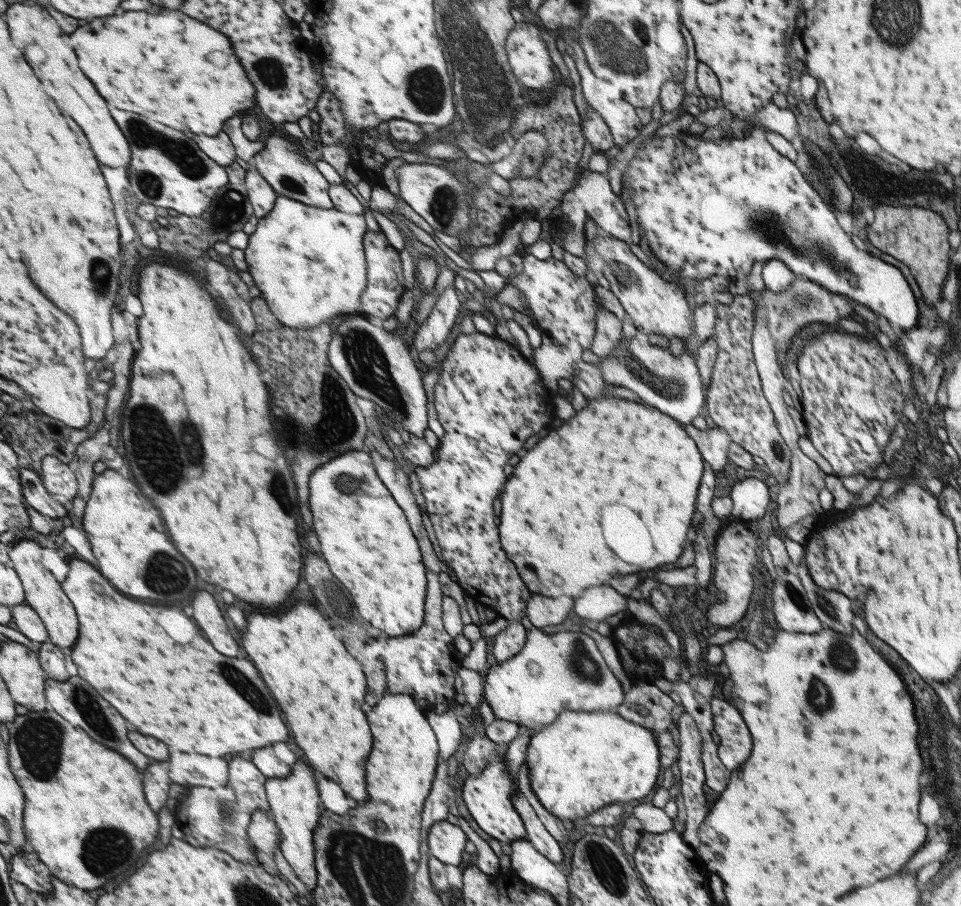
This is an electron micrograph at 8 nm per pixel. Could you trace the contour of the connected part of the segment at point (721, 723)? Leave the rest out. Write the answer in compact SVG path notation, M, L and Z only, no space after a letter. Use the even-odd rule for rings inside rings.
M715 695L711 700L713 730L720 737L718 756L728 770L738 770L752 752L752 740L740 711L730 701Z

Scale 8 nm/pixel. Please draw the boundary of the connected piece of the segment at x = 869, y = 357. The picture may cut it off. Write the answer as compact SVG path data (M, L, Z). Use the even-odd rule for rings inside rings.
M832 332L832 334L819 336L814 344L808 344L804 348L802 356L798 358L796 372L802 389L800 406L806 423L806 436L811 440L814 448L828 460L834 474L838 477L858 476L882 463L882 454L890 440L890 432L893 432L892 428L896 424L900 424L904 398L912 399L915 394L914 366L908 367L904 352L891 345L885 348L874 336Z

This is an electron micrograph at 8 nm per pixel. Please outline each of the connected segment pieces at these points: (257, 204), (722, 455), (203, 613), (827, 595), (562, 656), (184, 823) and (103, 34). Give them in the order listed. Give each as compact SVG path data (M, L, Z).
M260 169L251 170L248 173L247 185L251 203L256 209L256 216L266 218L276 207L279 192L270 184Z
M692 423L682 424L682 428L695 440L702 458L708 462L710 468L722 471L729 458L728 449L733 443L728 432L720 427L699 430Z
M200 592L198 598L194 600L194 608L196 608L196 618L198 618L200 626L204 626L204 632L208 634L208 638L212 638L212 642L216 642L216 648L222 654L238 658L242 652L240 644L238 644L236 636L232 634L232 628L228 626L228 622L224 622L224 612L222 612L218 600L214 598L214 594Z
M804 558L798 566L793 566L791 569L804 585L810 606L823 626L839 631L840 634L852 634L855 628L852 626L854 608L851 598L837 590L824 590L814 583Z
M527 616L522 618L521 623L526 629L527 638L523 649L508 660L498 661L495 666L490 665L483 673L485 701L491 706L495 718L539 731L544 726L551 725L564 710L617 710L624 700L624 689L615 674L606 668L602 653L596 652L596 644L591 636L582 630L544 633Z
M226 785L213 789L210 787L194 787L190 790L186 801L180 806L176 816L178 826L188 834L188 841L196 842L196 846L214 846L228 851L240 862L260 866L258 849L250 840L249 828L253 820L253 812L242 808L234 785Z
M162 10L166 14L150 14L150 12L138 12L138 11L121 11L119 14L122 16L112 16L112 18L98 18L86 26L82 26L72 38L76 38L76 50L80 50L80 60L82 60L82 70L88 74L88 78L92 78L96 82L96 86L100 86L100 92L104 94L104 98L108 98L110 102L116 102L120 100L120 106L132 106L130 110L136 110L140 114L152 114L154 120L158 122L164 122L168 126L174 126L176 130L188 130L194 132L194 134L208 134L208 136L220 136L220 132L224 132L224 126L226 126L226 120L234 118L236 114L244 112L244 110L250 110L252 106L256 106L256 86L252 84L246 68L242 66L238 54L236 54L235 43L231 38L228 38L224 32L220 30L214 30L212 26L184 14L182 10Z

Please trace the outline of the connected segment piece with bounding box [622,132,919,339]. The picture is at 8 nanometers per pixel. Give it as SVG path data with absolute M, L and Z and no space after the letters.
M655 132L651 138L646 140L646 143L635 150L634 158L628 164L628 168L622 173L623 187L628 186L630 192L632 192L630 198L634 206L636 206L635 211L638 214L638 224L642 233L645 234L647 245L651 248L658 260L666 265L674 275L679 274L686 278L694 278L699 281L710 278L711 276L732 278L734 272L750 273L754 262L766 262L772 259L778 259L784 262L798 276L810 279L812 282L818 282L820 286L825 286L828 290L836 294L854 298L856 302L860 302L860 304L868 306L870 310L874 310L874 312L882 314L884 318L888 318L888 322L897 331L907 336L908 339L914 337L918 330L919 308L918 304L916 304L916 297L914 296L913 290L910 284L908 284L906 277L902 274L902 271L896 268L896 266L892 266L892 264L882 262L880 258L872 256L869 252L858 250L856 245L852 243L851 236L846 234L844 229L839 225L835 212L831 209L830 205L825 200L822 202L822 198L818 196L818 192L804 178L806 176L800 172L795 162L782 156L763 136L748 132L742 139L728 136L716 139L716 141L702 139L700 136L694 136L689 133L680 133L677 136L660 138L656 136Z

